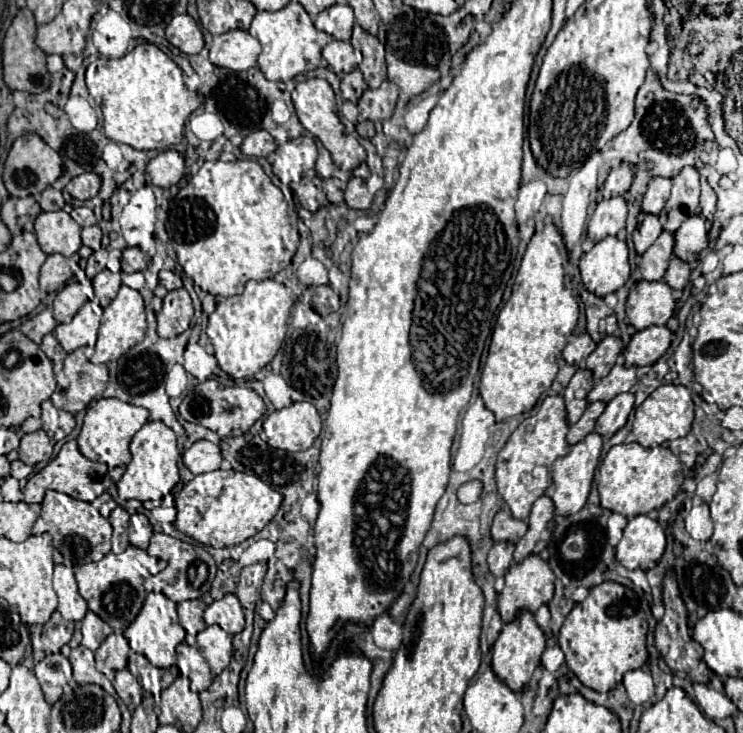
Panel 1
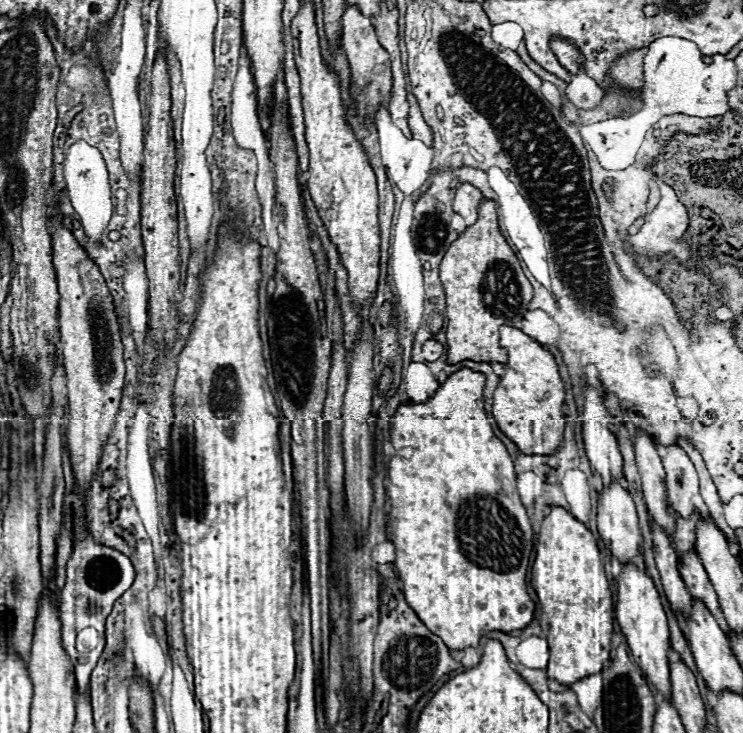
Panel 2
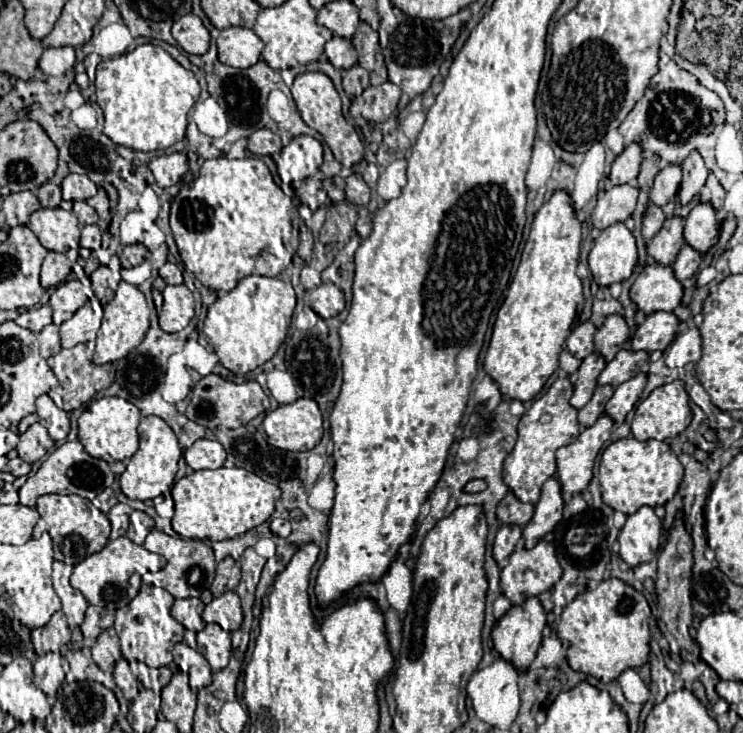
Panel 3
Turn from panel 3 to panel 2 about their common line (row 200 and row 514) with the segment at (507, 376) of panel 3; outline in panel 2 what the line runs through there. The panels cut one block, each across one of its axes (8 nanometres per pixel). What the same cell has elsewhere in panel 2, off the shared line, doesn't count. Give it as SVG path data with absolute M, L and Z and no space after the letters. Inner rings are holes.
M552 506L540 526L530 574L530 584L542 606L540 626L550 646L550 664L546 668L548 678L568 686L584 676L600 672L610 656L612 594L602 570L598 542L592 532L568 510Z

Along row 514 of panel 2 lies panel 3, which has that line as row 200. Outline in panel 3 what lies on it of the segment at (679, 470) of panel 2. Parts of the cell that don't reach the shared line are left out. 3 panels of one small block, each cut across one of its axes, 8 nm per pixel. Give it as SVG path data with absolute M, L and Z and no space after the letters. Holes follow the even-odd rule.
M692 150L688 158L682 162L682 172L684 172L684 178L680 184L678 200L682 204L688 204L698 194L698 190L704 186L708 178L708 168L704 166L704 160L698 150Z

